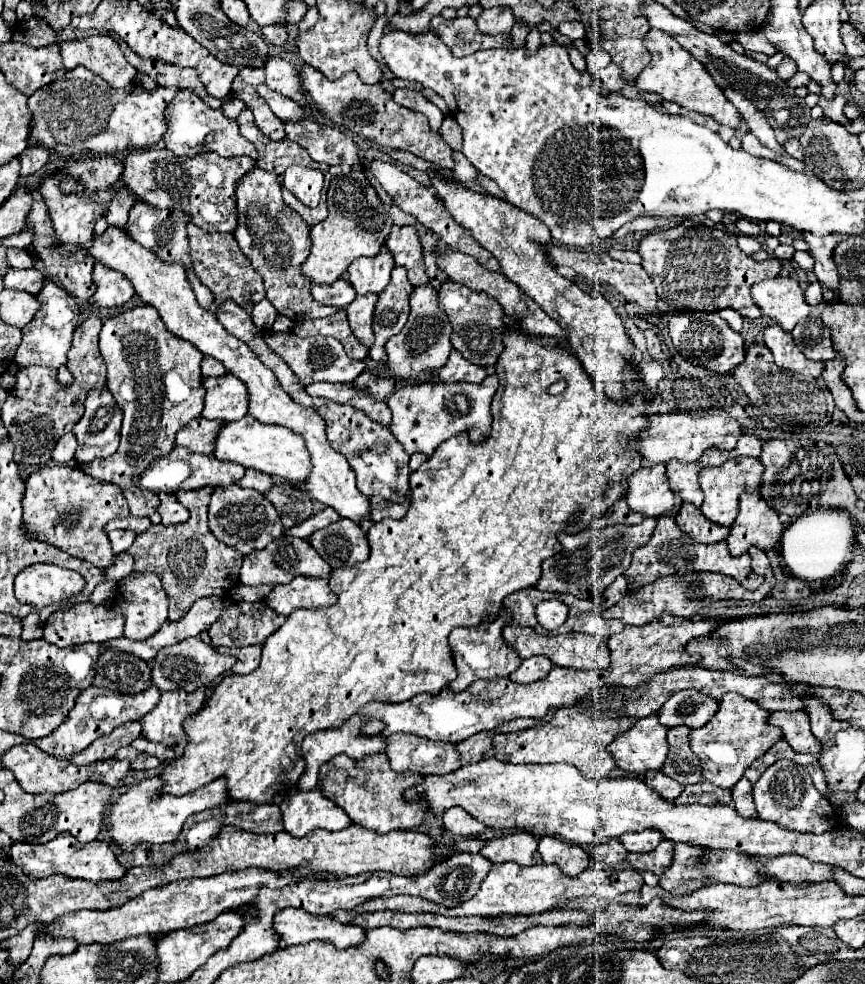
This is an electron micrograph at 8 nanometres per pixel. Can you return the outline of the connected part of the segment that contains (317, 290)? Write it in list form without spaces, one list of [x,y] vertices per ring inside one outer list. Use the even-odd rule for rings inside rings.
[[[339,278],[333,284],[313,284],[311,286],[311,296],[313,300],[317,300],[319,304],[325,306],[335,306],[335,308],[345,308],[353,302],[355,294],[353,288],[349,288],[349,284]]]

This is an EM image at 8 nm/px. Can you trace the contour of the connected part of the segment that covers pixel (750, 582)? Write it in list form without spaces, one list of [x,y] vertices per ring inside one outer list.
[[[671,516],[657,518],[657,526],[655,526],[655,532],[653,532],[649,544],[643,546],[641,550],[633,552],[633,562],[631,562],[629,570],[625,570],[625,578],[627,578],[629,590],[639,590],[647,584],[653,584],[655,580],[659,580],[663,576],[671,576],[671,574],[683,576],[683,574],[691,574],[691,572],[719,572],[719,574],[735,578],[741,586],[745,586],[749,590],[757,590],[763,582],[761,576],[755,576],[749,572],[749,554],[731,556],[725,540],[721,540],[717,544],[693,542],[693,538],[689,534],[685,534],[677,526],[675,518],[671,518]]]

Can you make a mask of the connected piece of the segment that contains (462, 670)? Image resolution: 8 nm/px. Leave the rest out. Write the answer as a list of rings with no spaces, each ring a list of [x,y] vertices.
[[[501,608],[495,616],[489,618],[489,622],[475,626],[475,628],[455,628],[449,634],[449,648],[453,654],[453,662],[457,668],[457,678],[449,684],[451,690],[465,690],[471,682],[481,678],[495,678],[495,676],[509,676],[513,670],[521,666],[521,658],[511,650],[501,632],[507,624],[513,622],[513,614],[507,608]]]

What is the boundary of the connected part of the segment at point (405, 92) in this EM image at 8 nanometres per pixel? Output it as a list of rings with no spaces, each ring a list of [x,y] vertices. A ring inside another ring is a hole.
[[[397,88],[395,90],[395,100],[401,106],[405,106],[405,108],[419,110],[421,114],[425,114],[429,118],[429,124],[431,124],[433,130],[439,130],[441,128],[443,112],[433,102],[429,102],[421,92],[415,92],[415,90],[409,90],[409,88]]]

